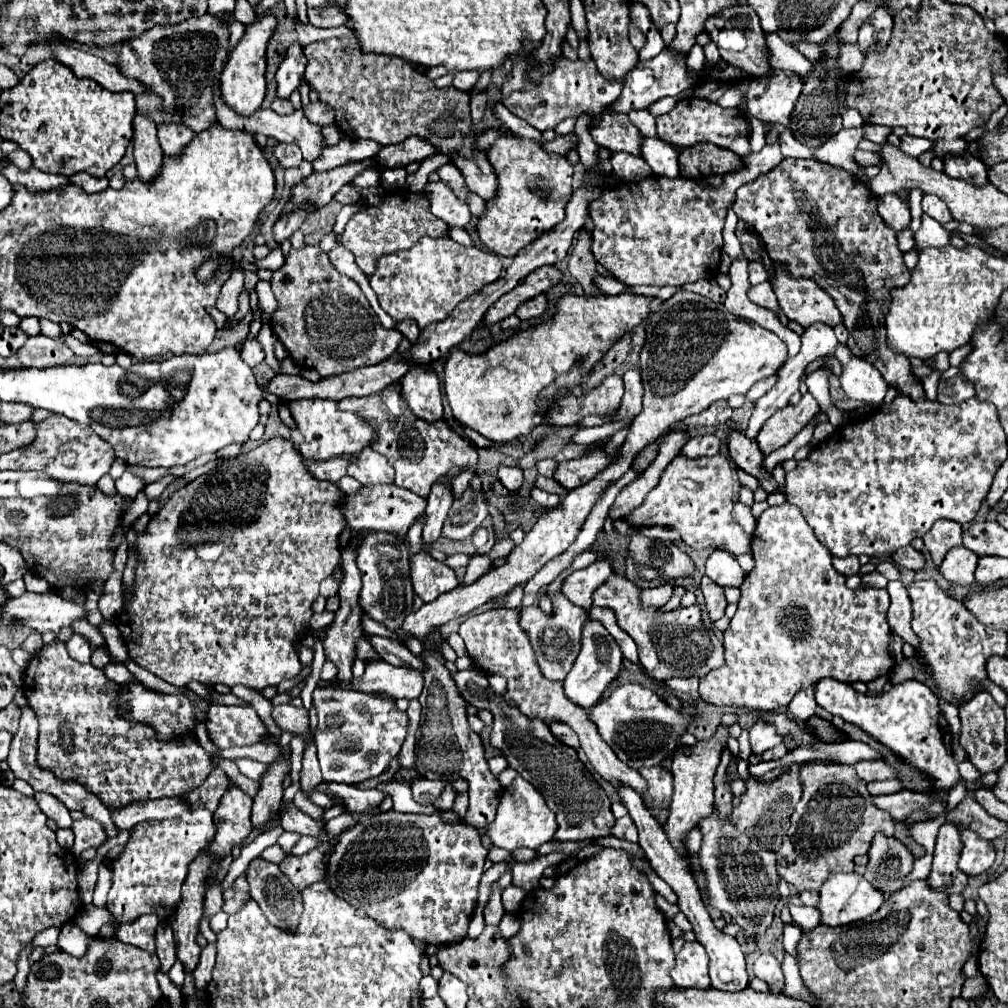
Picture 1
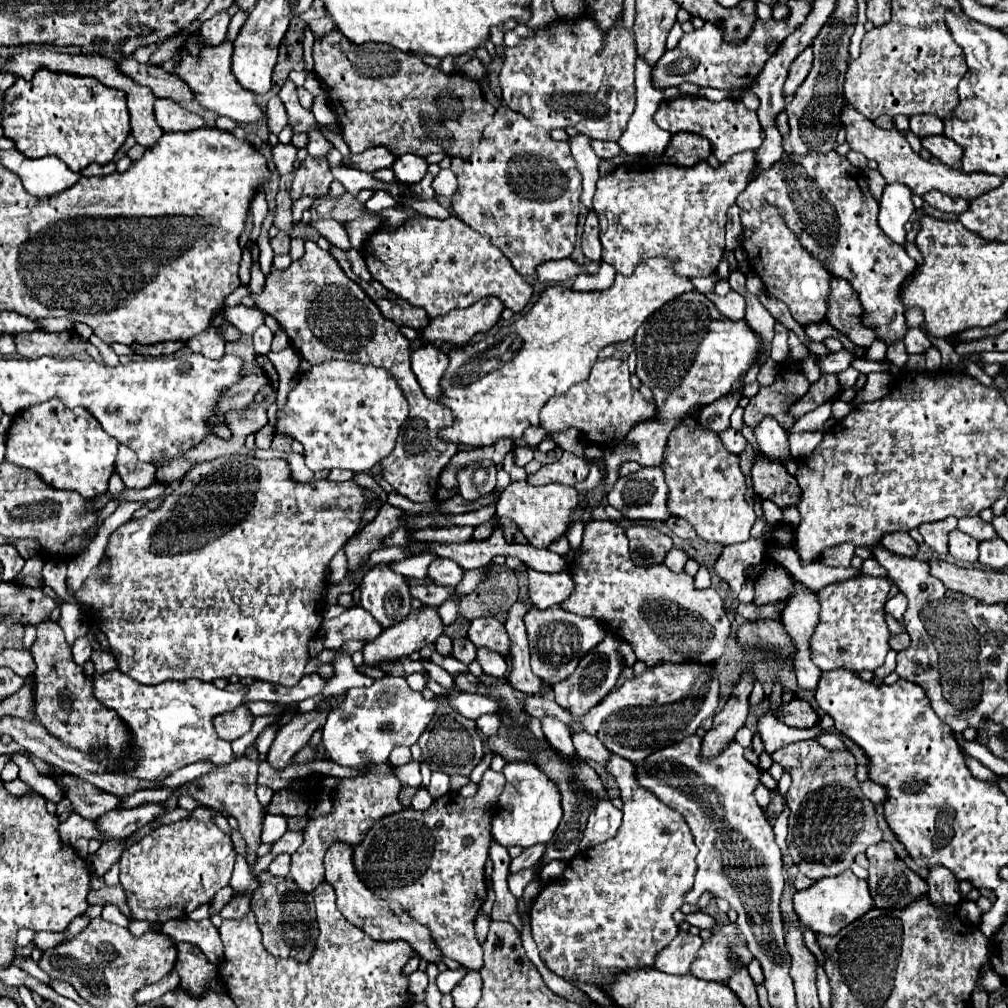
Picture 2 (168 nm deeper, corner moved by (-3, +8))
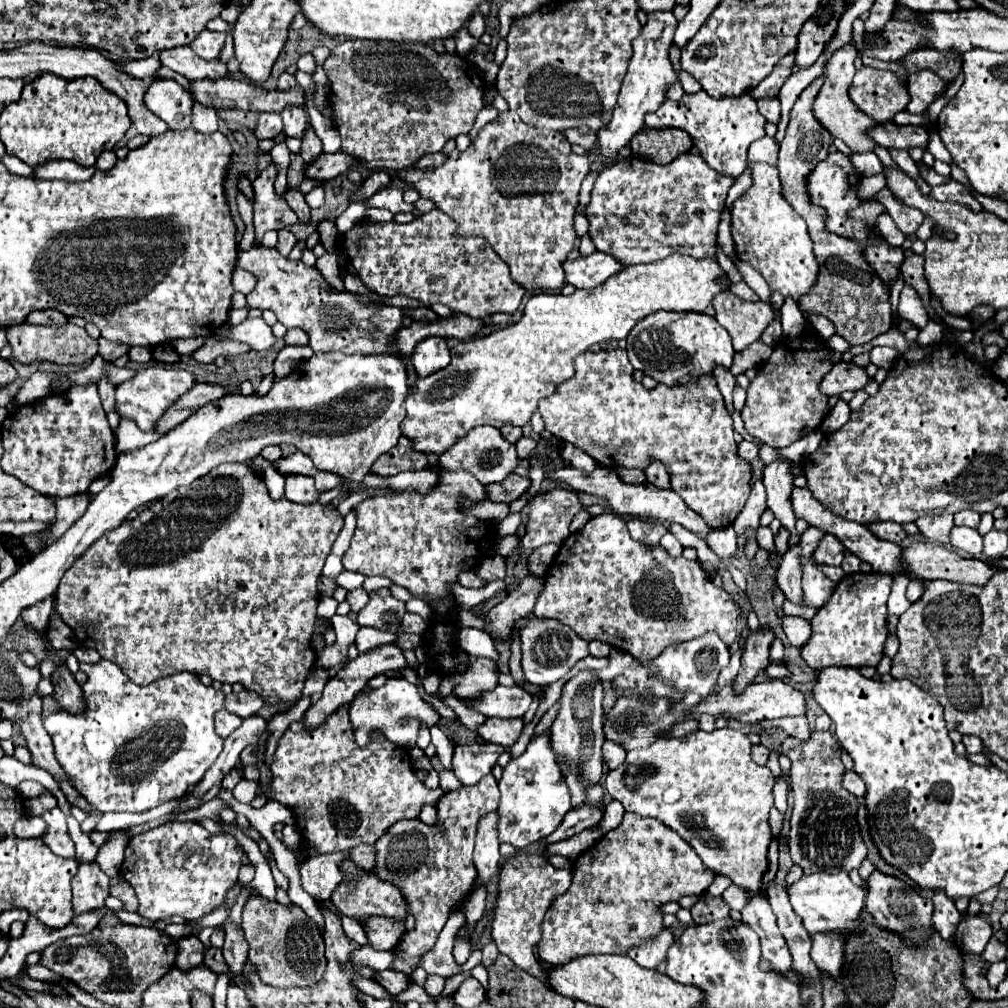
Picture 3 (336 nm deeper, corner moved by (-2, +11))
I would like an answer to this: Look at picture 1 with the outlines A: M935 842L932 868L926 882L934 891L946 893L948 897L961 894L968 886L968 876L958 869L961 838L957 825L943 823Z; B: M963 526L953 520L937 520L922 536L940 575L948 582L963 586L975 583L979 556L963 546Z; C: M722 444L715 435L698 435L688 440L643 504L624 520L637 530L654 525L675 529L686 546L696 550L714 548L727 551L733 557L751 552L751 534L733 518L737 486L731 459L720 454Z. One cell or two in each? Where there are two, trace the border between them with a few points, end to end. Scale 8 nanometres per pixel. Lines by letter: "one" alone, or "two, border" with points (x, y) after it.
A: one
B: two, border (962, 545), (955, 544), (945, 554), (938, 567)
C: two, border (719, 453), (700, 457), (679, 455)

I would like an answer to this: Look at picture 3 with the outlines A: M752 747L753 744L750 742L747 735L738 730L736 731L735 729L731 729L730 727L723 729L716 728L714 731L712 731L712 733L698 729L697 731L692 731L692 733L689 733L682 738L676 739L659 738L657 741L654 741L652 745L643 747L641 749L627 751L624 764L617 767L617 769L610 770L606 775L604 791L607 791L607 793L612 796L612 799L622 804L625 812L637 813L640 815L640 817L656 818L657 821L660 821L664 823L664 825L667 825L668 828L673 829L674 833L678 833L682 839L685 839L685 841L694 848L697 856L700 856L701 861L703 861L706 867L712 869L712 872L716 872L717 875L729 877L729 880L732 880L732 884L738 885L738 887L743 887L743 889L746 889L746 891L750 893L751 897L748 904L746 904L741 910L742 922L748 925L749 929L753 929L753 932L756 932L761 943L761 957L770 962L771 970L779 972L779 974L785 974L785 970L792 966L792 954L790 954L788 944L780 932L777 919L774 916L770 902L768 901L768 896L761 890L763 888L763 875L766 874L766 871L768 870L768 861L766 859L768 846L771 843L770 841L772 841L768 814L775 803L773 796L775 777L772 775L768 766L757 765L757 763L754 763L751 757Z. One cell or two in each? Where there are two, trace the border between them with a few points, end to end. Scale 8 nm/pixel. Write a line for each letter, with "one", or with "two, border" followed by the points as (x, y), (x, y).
A: one

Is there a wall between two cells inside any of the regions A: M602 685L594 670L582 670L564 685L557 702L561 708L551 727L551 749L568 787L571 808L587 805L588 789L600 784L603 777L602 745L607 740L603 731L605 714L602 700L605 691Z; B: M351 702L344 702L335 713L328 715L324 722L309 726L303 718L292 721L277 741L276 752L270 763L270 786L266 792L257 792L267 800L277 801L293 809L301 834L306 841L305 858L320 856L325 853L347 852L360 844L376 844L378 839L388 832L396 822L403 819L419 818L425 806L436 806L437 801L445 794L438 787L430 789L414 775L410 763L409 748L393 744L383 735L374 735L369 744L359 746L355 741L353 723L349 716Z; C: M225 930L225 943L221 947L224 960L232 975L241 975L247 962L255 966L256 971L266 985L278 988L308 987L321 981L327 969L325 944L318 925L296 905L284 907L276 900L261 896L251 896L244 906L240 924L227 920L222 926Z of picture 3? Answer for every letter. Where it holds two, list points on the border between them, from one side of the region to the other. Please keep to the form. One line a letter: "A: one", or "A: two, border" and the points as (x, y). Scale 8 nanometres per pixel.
A: one
B: one
C: two, border (239, 924), (243, 932), (243, 938), (247, 942), (249, 961)

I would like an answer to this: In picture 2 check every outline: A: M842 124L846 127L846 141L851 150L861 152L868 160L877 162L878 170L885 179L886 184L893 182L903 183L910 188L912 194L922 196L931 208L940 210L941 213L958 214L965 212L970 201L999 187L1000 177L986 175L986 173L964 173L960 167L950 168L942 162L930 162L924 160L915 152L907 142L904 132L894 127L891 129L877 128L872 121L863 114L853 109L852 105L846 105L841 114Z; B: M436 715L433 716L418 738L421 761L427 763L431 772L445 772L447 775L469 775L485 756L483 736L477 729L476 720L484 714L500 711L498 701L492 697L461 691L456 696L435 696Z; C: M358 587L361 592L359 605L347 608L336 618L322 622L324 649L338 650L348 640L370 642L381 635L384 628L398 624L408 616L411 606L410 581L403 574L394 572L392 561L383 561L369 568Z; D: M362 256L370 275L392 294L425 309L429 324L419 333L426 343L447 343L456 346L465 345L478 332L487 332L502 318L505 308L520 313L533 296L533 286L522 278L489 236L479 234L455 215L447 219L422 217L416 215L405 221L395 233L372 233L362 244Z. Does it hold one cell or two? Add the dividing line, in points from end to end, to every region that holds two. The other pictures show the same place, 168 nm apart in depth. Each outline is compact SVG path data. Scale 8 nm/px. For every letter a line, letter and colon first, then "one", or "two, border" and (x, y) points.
A: two, border (923, 196), (927, 191), (935, 189), (969, 201)
B: two, border (450, 696), (449, 702), (462, 715), (475, 721)
C: two, border (358, 606), (361, 605), (383, 628)
D: two, border (506, 307), (495, 295), (487, 295), (467, 307), (453, 309), (444, 315), (430, 320)

